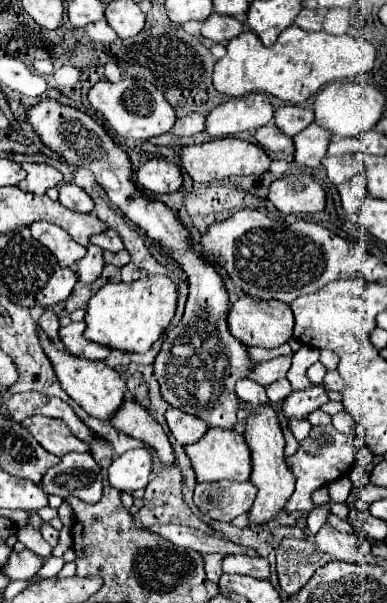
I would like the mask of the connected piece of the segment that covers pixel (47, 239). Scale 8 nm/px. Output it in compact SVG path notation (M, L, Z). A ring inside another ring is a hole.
M42 220L42 222L34 222L30 226L30 230L32 230L32 238L38 240L40 244L44 244L56 256L60 266L72 266L86 254L86 248L76 244L70 238L70 234L66 234L56 224Z

